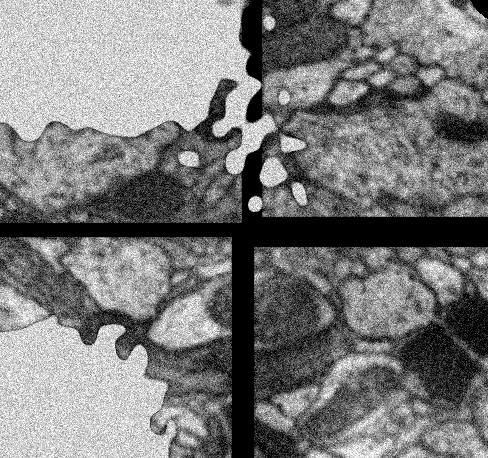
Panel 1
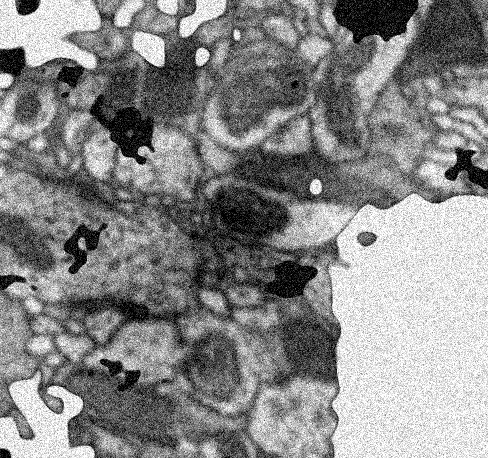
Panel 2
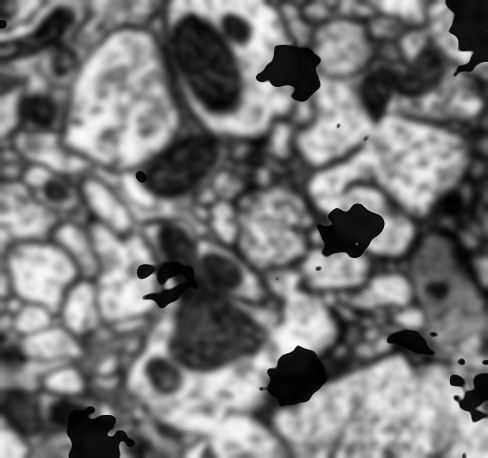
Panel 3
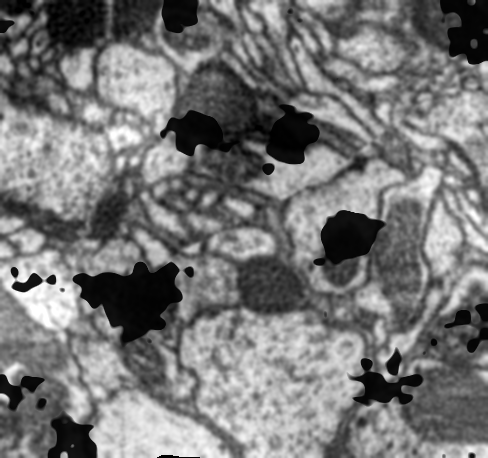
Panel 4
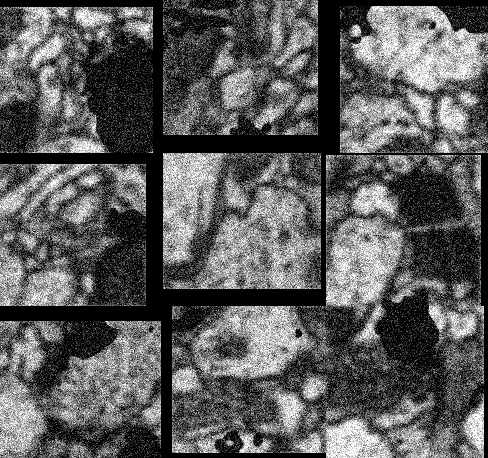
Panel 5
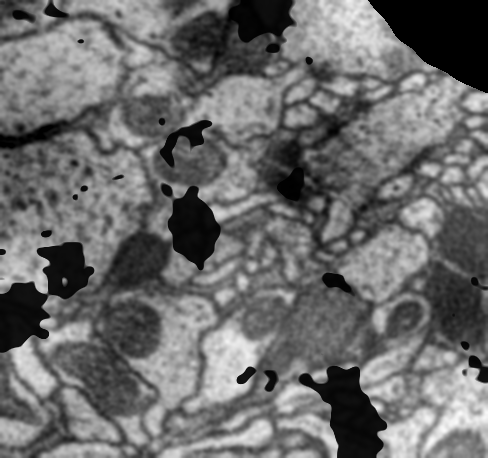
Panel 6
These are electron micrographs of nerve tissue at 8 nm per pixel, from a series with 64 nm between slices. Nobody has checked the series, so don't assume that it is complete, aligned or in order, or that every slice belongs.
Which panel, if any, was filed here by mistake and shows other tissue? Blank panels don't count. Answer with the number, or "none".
3

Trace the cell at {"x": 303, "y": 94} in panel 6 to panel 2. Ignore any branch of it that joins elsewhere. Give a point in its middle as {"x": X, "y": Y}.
{"x": 75, "y": 347}

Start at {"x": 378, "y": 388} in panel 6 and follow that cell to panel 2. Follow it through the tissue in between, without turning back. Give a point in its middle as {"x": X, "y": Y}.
{"x": 279, "y": 28}

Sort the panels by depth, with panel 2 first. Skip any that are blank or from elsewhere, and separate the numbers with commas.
2, 1, 5, 4, 6

